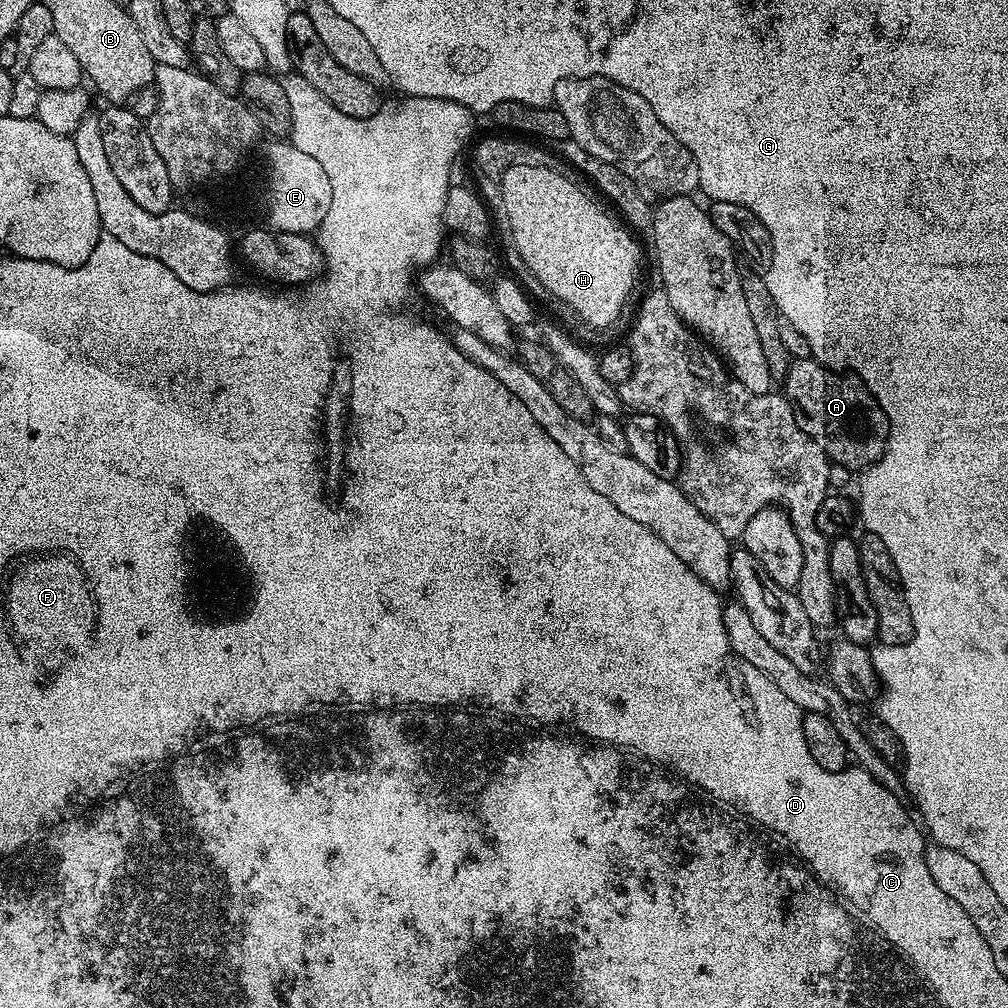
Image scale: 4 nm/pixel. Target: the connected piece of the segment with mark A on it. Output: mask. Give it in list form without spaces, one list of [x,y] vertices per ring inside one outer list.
[[[793,359],[782,381],[782,394],[788,399],[788,405],[794,410],[798,426],[814,441],[833,465],[863,470],[876,464],[888,445],[888,419],[878,406],[878,402],[869,394],[868,389],[856,379],[855,375],[833,372],[816,360]]]

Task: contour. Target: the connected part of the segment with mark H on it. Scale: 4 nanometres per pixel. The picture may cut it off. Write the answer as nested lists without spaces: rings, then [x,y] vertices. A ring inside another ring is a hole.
[[[519,164],[510,166],[502,174],[504,189],[500,192],[500,204],[504,207],[504,220],[512,235],[512,244],[521,262],[532,271],[533,278],[554,299],[561,300],[570,311],[576,312],[578,319],[585,320],[590,327],[608,328],[619,318],[640,276],[637,237],[619,219],[616,221],[614,217],[607,216],[582,189],[576,188],[574,181],[567,180],[560,172],[552,171],[551,167]]]

